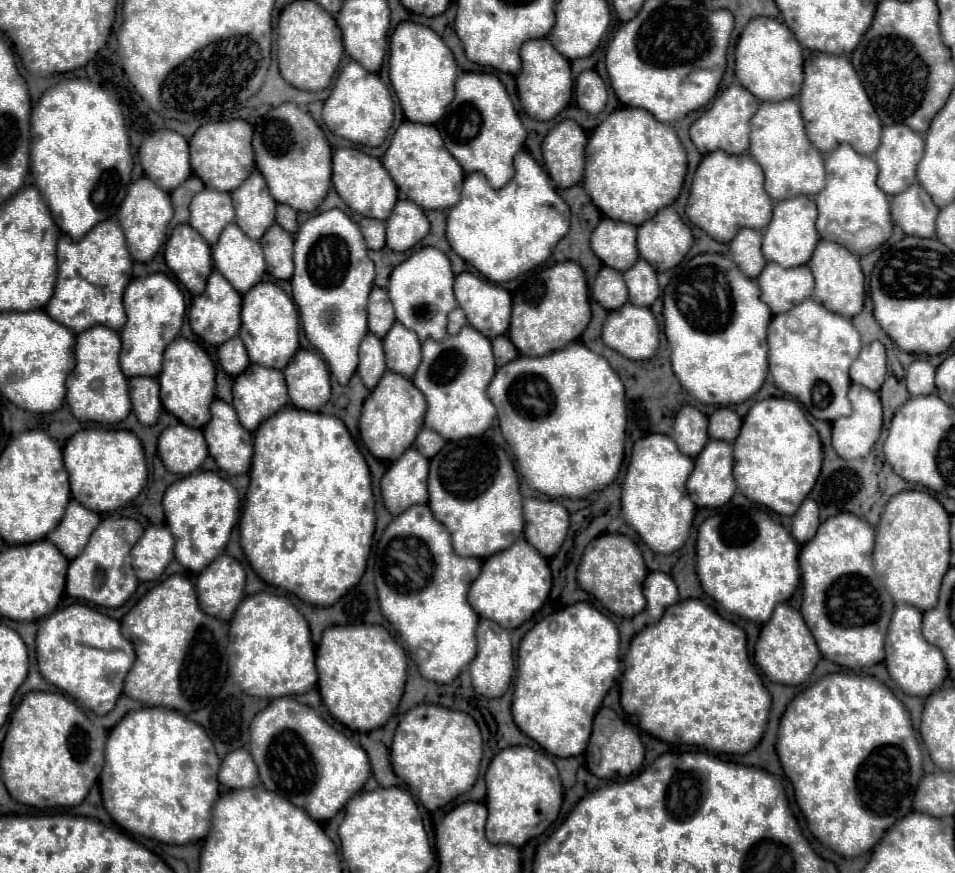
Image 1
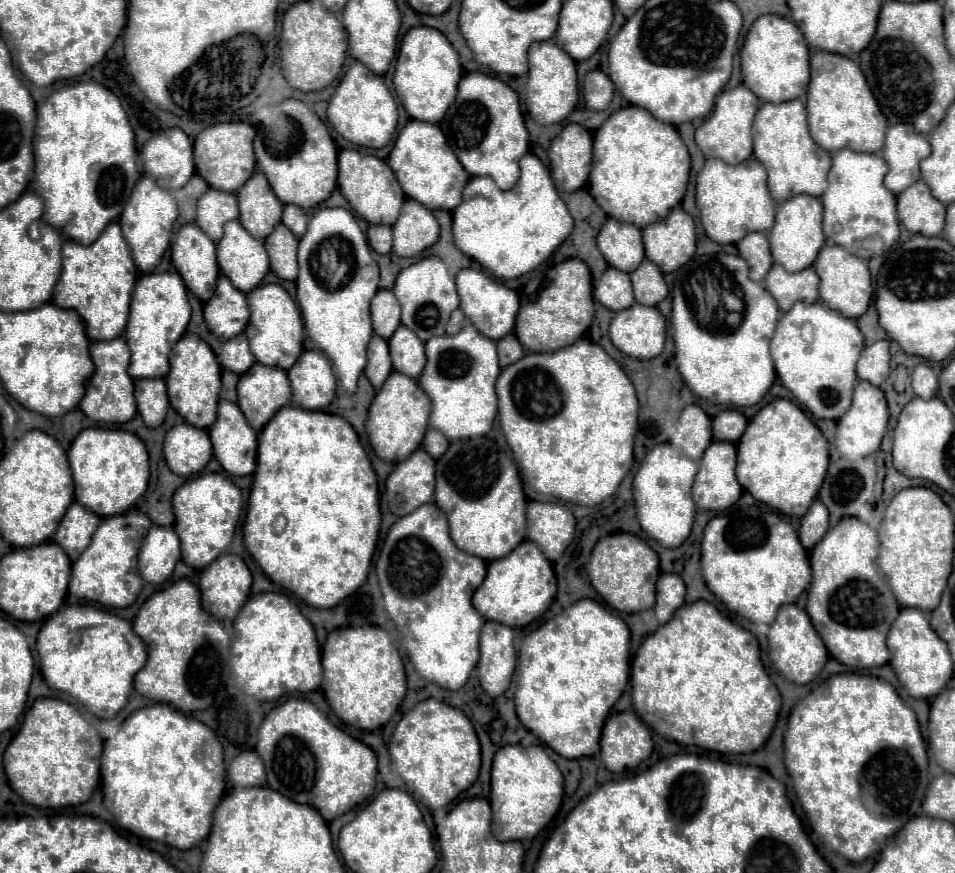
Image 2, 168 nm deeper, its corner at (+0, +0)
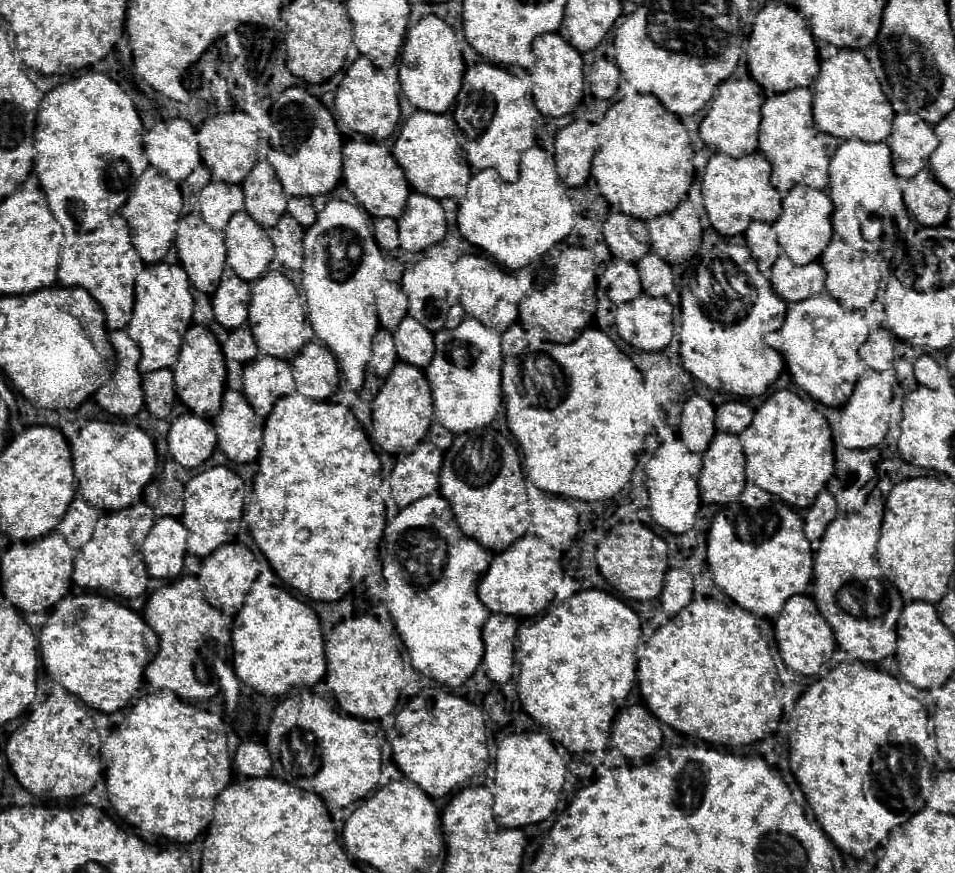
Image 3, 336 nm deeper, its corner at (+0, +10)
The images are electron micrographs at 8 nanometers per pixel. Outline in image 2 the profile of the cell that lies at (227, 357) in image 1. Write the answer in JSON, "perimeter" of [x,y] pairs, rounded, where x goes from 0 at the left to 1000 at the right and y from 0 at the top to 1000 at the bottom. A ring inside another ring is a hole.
{"perimeter":[[[254,381],[236,391],[229,411],[231,411],[231,420],[236,420],[248,430],[254,430],[267,416],[265,404],[261,402],[259,386]]]}

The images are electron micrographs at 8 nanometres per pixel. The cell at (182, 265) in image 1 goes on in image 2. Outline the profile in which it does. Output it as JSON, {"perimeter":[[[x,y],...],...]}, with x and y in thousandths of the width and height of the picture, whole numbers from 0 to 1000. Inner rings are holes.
{"perimeter":[[[204,255],[187,262],[179,281],[179,299],[202,338],[210,345],[223,340],[223,329],[229,315],[225,278]]]}

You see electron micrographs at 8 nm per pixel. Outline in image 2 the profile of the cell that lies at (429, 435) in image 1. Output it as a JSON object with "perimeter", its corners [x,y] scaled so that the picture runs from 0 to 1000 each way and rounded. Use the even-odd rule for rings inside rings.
{"perimeter":[[[449,491],[445,496],[445,503],[443,503],[443,514],[453,521],[453,526],[462,523],[470,512],[470,505],[466,498],[462,498],[462,494],[455,494],[455,491]]]}

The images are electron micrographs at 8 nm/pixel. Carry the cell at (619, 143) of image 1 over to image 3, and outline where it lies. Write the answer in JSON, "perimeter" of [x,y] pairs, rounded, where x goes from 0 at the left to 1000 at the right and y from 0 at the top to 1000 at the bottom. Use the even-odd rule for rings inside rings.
{"perimeter":[[[650,94],[647,103],[657,103],[657,111],[640,120],[631,132],[631,152],[627,155],[627,175],[621,180],[619,203],[625,219],[652,244],[680,253],[686,246],[703,244],[718,228],[718,221],[727,204],[728,178],[721,166],[719,150],[709,132],[703,132],[684,107],[663,102],[659,95]]]}

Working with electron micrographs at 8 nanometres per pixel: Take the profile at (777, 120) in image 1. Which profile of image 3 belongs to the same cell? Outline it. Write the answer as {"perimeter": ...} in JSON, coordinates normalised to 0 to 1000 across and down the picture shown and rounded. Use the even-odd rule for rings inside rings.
{"perimeter":[[[845,100],[828,102],[822,107],[812,107],[797,120],[797,140],[793,157],[793,173],[801,178],[807,187],[807,210],[820,219],[832,210],[847,212],[851,216],[862,216],[868,207],[866,191],[868,182],[876,171],[876,162],[870,155],[858,152],[849,141],[849,104]]]}

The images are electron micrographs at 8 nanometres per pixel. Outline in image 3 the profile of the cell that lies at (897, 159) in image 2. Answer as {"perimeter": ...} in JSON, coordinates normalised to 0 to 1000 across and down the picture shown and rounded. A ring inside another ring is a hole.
{"perimeter":[[[958,129],[937,132],[929,166],[935,175],[935,194],[939,203],[954,205],[971,187],[971,180],[981,171],[983,159],[977,148]]]}

